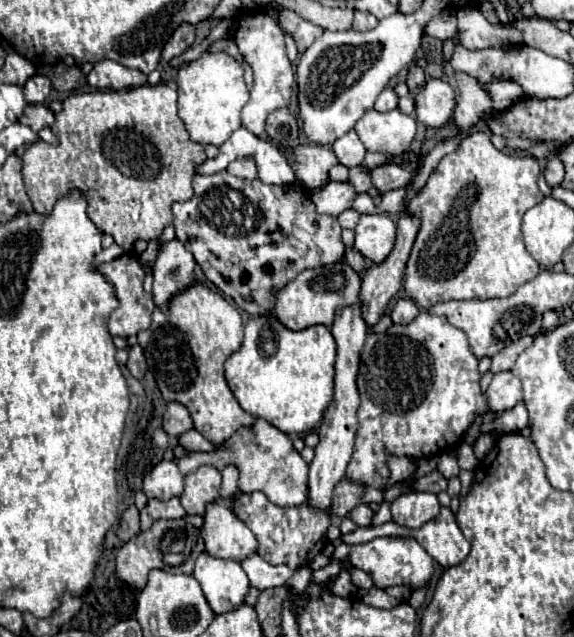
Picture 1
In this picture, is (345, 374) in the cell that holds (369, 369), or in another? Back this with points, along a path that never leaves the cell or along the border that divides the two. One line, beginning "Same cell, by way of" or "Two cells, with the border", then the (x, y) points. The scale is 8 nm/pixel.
Two cells, with the border (352, 454), (358, 427), (357, 411), (360, 407), (360, 395), (356, 378), (360, 354), (369, 331)

